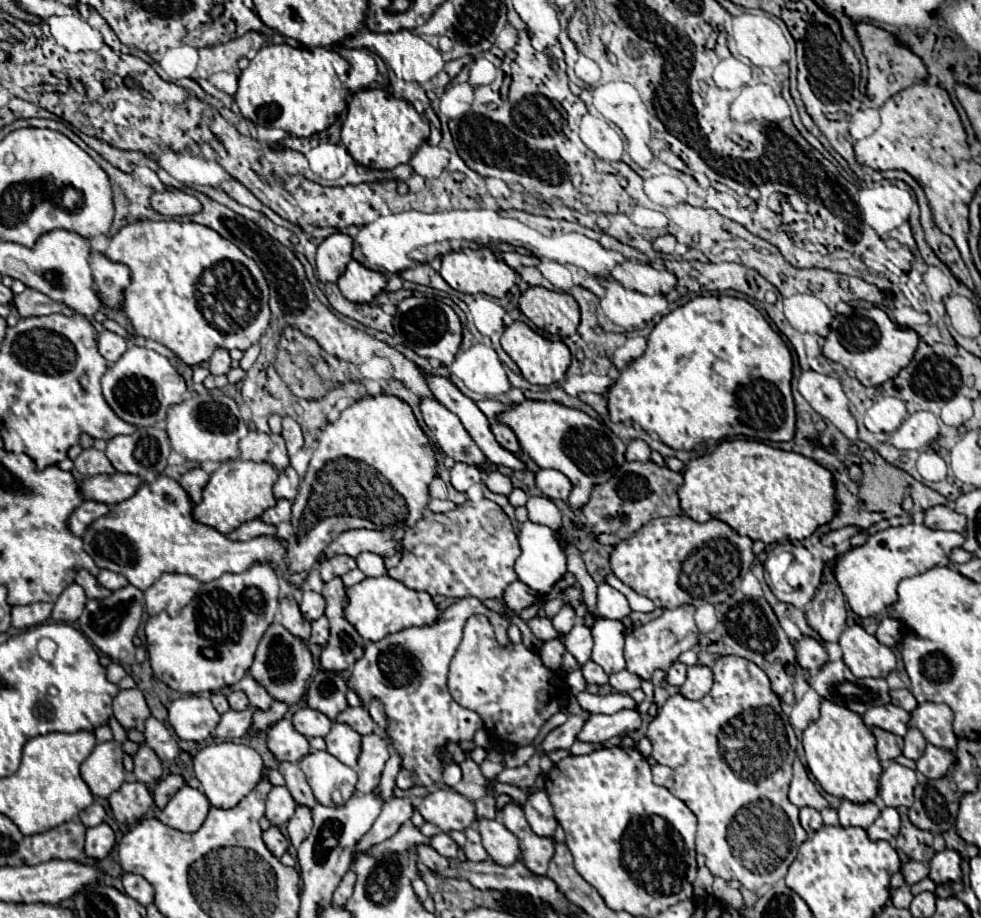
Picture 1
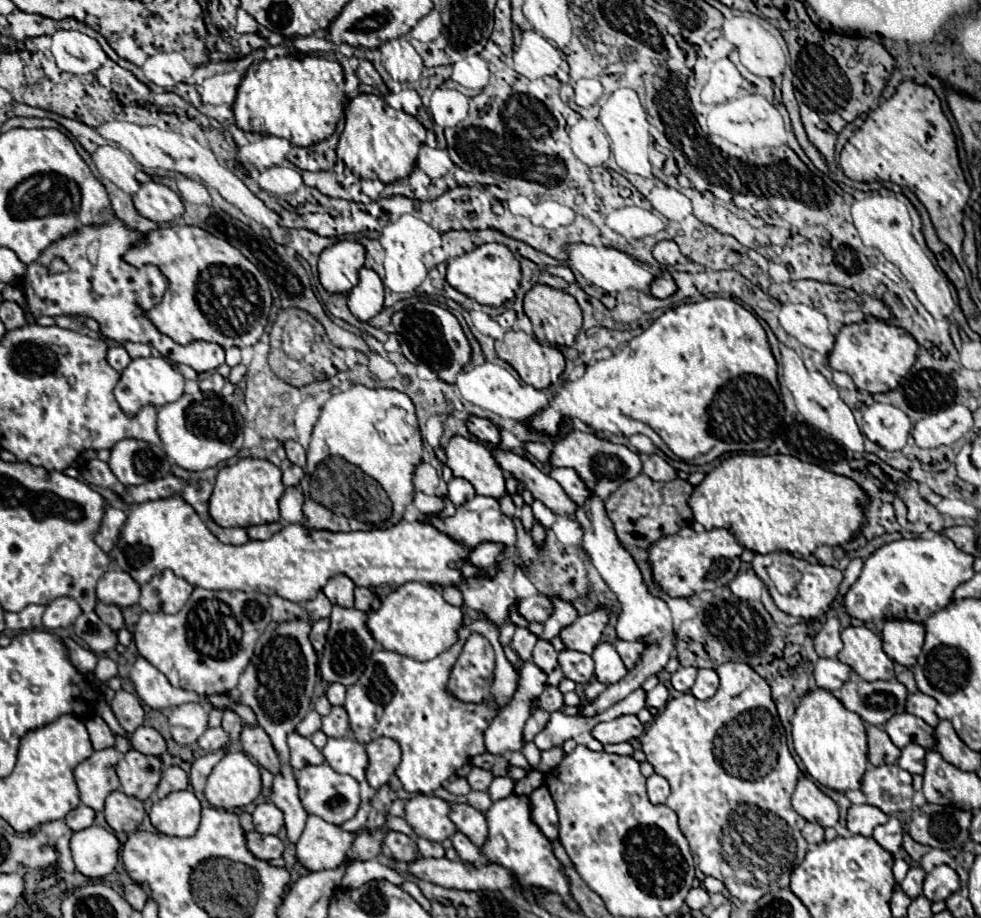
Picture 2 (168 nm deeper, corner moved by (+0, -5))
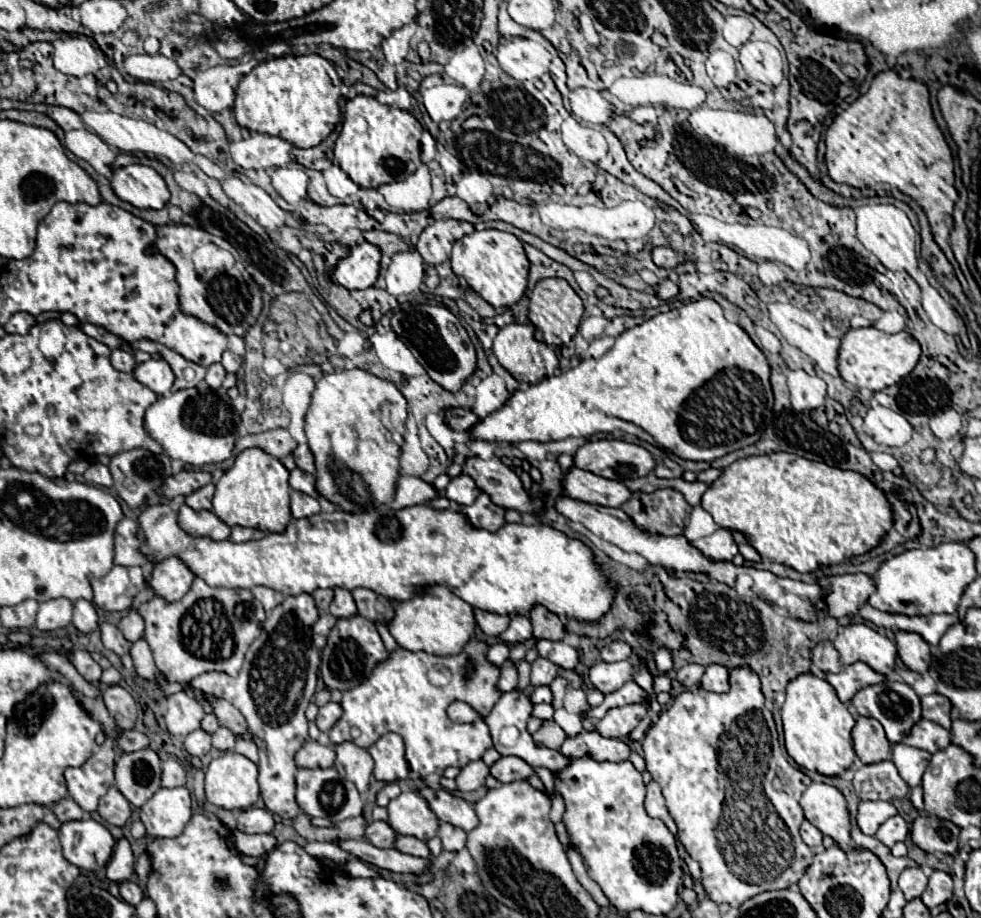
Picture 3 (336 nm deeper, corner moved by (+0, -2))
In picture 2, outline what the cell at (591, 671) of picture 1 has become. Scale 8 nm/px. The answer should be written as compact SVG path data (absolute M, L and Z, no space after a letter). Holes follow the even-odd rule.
M575 650L559 652L559 666L561 666L565 678L579 682L579 684L587 684L595 674L593 658L589 654L575 652Z

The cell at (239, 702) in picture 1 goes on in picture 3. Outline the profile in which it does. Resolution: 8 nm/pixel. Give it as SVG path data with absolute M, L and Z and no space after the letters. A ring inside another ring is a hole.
M219 727L215 733L213 733L213 747L217 751L233 751L233 745L235 745L235 735L225 729L225 727Z

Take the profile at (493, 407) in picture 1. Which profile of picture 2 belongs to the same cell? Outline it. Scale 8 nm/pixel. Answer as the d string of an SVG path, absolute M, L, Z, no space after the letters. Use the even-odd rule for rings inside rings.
M525 442L523 448L541 462L547 462L549 452L551 452L551 444L543 444L543 442Z

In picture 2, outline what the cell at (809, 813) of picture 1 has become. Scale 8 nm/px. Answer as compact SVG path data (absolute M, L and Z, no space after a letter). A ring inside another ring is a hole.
M807 822L803 828L803 838L809 844L819 844L819 842L823 842L823 828L815 822Z

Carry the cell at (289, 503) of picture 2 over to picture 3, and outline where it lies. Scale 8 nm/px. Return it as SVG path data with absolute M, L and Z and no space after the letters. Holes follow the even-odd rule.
M291 491L291 513L295 519L311 517L319 513L319 501L315 497L309 497L299 491Z

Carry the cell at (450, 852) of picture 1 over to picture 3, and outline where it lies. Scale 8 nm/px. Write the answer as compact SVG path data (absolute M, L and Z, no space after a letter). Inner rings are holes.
M397 835L397 839L395 839L395 849L401 851L401 853L407 853L407 855L413 855L413 857L423 857L423 859L429 857L429 847L427 847L427 843L419 841L419 839L415 839L415 837Z

